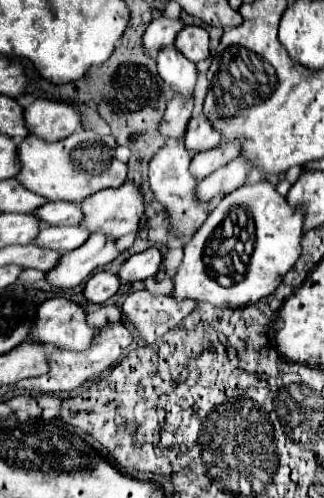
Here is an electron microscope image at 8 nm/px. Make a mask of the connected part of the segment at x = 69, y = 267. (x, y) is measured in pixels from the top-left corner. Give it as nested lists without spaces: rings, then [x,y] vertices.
[[[102,233],[90,235],[90,239],[88,239],[82,247],[78,247],[78,249],[74,249],[74,251],[68,251],[68,253],[62,255],[62,259],[56,263],[56,267],[52,267],[52,269],[46,273],[46,281],[48,281],[52,287],[56,287],[56,289],[74,289],[74,287],[78,287],[94,269],[112,263],[118,255],[120,255],[120,251],[116,249],[116,241],[108,239],[108,237],[102,235]]]

